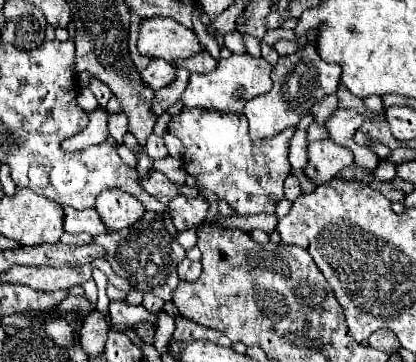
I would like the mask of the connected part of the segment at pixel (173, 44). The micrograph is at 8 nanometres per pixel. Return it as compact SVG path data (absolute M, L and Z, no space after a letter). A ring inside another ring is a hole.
M166 18L144 20L144 24L140 26L138 50L140 54L146 54L150 58L164 58L168 62L204 52L194 30Z

